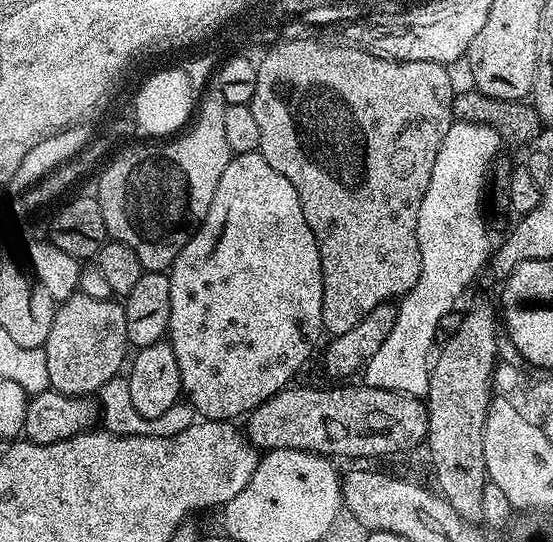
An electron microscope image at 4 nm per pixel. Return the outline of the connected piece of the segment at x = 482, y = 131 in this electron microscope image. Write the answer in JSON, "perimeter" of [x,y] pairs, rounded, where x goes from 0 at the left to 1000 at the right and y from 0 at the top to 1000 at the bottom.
{"perimeter":[[[819,221],[814,242],[807,242],[792,293],[785,293],[785,315],[778,315],[778,345],[756,393],[756,456],[763,470],[759,513],[722,557],[705,618],[698,618],[680,657],[658,675],[660,712],[703,718],[754,736],[772,734],[778,661],[785,651],[781,635],[788,629],[796,590],[826,568],[825,554],[844,537],[868,494],[884,487],[893,459],[882,446],[882,415],[875,410],[868,369],[875,363],[882,310],[904,268],[908,255],[886,231]]]}

